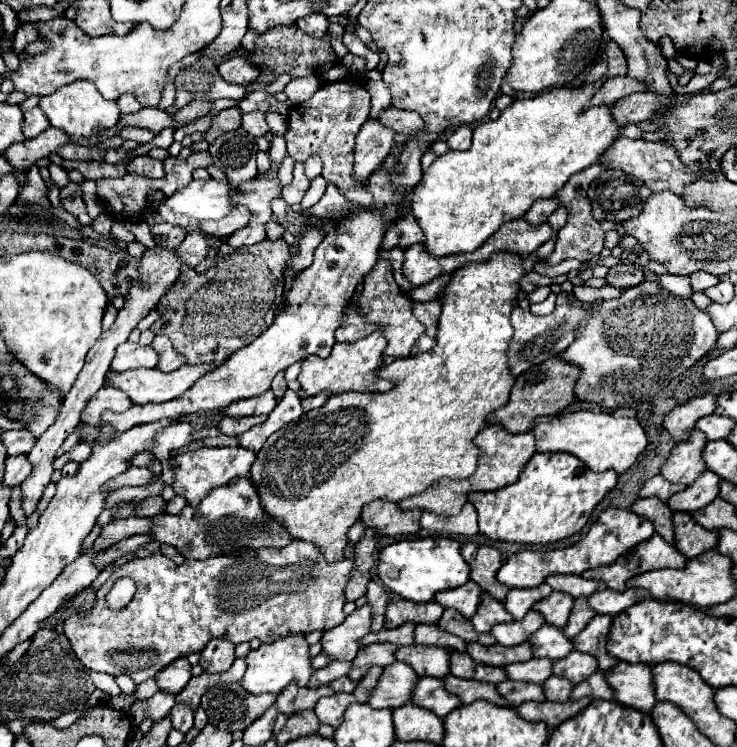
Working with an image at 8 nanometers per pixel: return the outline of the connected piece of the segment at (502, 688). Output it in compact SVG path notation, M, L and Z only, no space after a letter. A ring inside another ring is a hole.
M506 680L506 682L498 684L496 690L498 690L500 696L504 696L508 700L510 706L520 706L520 704L524 704L528 700L536 700L536 702L546 700L540 684L524 684L524 682Z

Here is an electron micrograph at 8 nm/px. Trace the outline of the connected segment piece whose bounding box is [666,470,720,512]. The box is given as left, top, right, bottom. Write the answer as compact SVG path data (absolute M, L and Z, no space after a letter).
M704 470L686 490L674 494L666 504L672 512L694 512L696 508L704 508L718 496L718 482L720 478L714 472Z

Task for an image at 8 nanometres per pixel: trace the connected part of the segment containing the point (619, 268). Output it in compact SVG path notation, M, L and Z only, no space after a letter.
M620 262L608 270L608 276L604 280L614 288L632 288L644 280L644 272L630 262Z

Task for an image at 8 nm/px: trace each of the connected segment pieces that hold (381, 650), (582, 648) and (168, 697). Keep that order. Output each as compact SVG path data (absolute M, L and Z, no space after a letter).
M370 644L358 650L358 656L352 660L352 670L348 672L348 678L358 682L372 666L386 668L388 664L396 662L394 658L396 646L392 644Z
M596 614L588 622L588 626L572 638L574 648L578 652L586 652L586 654L594 656L598 660L600 670L608 670L616 664L616 658L606 654L606 638L608 638L608 632L610 632L610 622L612 622L610 616L604 616L604 614L598 616Z
M156 692L148 700L136 700L130 706L130 714L132 714L134 726L140 726L144 718L152 718L152 720L166 718L170 714L172 706L174 706L174 696L172 694L160 694L160 692Z

